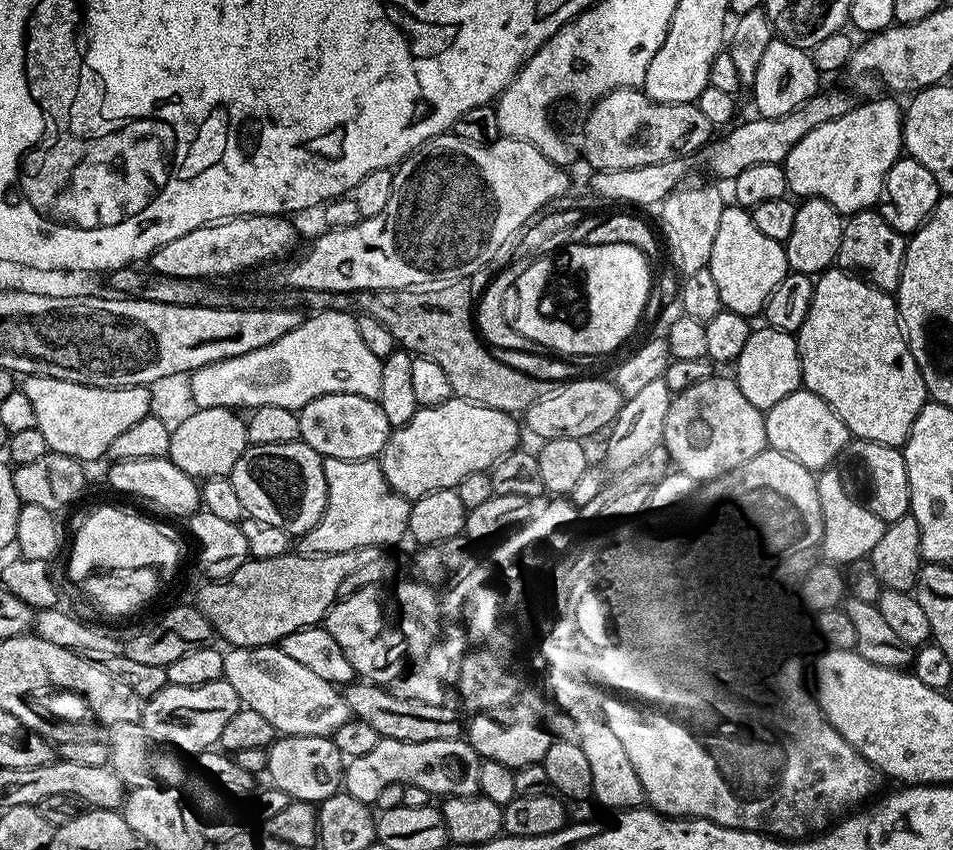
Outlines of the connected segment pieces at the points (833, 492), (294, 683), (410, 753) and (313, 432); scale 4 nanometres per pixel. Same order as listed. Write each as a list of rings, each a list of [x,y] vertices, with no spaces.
[[[829,466],[819,473],[816,485],[818,486],[818,502],[822,510],[824,523],[823,551],[833,560],[860,562],[863,556],[868,556],[876,547],[883,545],[886,540],[886,525],[872,513],[867,503],[859,504],[850,493],[844,489],[840,476],[835,467]]]
[[[256,646],[244,660],[238,679],[241,701],[250,710],[263,714],[277,733],[285,736],[331,737],[350,719],[347,695],[321,676],[311,664],[292,655],[284,646]]]
[[[381,738],[378,746],[366,754],[351,757],[344,766],[343,791],[350,794],[350,798],[358,798],[358,802],[369,806],[375,805],[378,794],[391,784],[418,786],[428,792],[429,797],[443,798],[445,796],[475,796],[479,793],[478,770],[482,757],[476,753],[474,746],[470,746],[467,739],[451,740],[442,738],[438,742],[402,742],[401,740],[386,740]]]
[[[322,394],[298,412],[300,440],[324,457],[343,460],[371,460],[384,451],[392,432],[386,414],[382,414],[380,401],[362,398],[362,394]]]

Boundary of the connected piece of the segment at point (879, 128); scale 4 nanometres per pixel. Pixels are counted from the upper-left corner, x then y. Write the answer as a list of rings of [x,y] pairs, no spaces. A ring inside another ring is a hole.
[[[872,100],[869,104],[857,103],[849,112],[842,114],[842,118],[834,118],[830,122],[826,122],[822,126],[810,130],[810,134],[806,134],[806,138],[802,138],[802,142],[798,142],[798,146],[794,146],[794,150],[790,150],[790,154],[786,154],[782,167],[785,172],[786,182],[788,183],[787,191],[796,198],[811,198],[814,196],[822,198],[826,202],[830,202],[830,206],[834,206],[841,214],[867,212],[875,209],[884,195],[884,183],[890,174],[890,170],[894,166],[894,162],[901,159],[903,147],[904,118],[901,105],[896,105],[892,100]]]

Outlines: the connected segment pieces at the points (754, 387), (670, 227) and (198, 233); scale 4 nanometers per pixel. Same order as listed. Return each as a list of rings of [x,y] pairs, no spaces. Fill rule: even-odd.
[[[767,326],[757,327],[746,338],[746,346],[742,354],[734,361],[734,379],[738,390],[746,397],[750,406],[767,410],[778,406],[782,398],[801,391],[800,352],[796,348],[796,338],[793,333],[783,332],[777,328]]]
[[[715,183],[712,184],[700,184],[697,188],[681,186],[658,206],[661,228],[659,231],[662,233],[663,243],[664,240],[668,243],[672,264],[680,271],[681,277],[694,274],[694,270],[707,268],[710,262],[710,250],[714,250],[714,238],[718,234],[722,210],[726,206],[723,194],[715,188]]]
[[[233,216],[231,220],[204,224],[152,253],[151,271],[174,278],[204,280],[216,278],[212,276],[236,276],[263,264],[287,261],[297,251],[296,234],[298,238],[297,225],[295,228],[290,221],[288,216]]]

